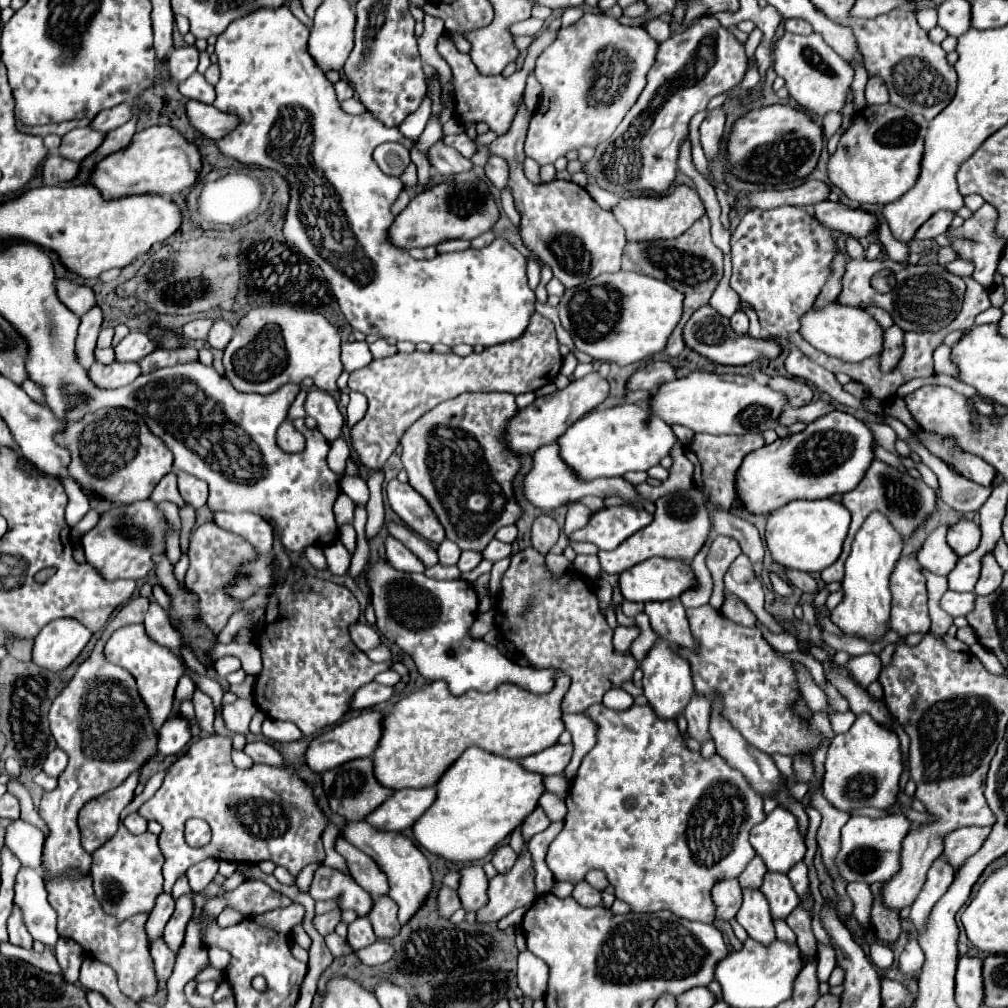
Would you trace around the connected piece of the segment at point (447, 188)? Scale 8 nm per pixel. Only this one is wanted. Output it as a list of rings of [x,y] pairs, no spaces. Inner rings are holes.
[[[477,178],[459,180],[459,182],[443,182],[433,186],[421,194],[417,194],[409,206],[395,218],[391,228],[387,230],[387,240],[395,248],[411,250],[421,246],[437,246],[445,240],[473,240],[475,236],[493,228],[499,218],[499,210],[487,192],[487,186],[477,182]]]

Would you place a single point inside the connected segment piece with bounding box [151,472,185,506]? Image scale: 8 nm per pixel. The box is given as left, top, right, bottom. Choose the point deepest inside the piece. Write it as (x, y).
(166, 489)

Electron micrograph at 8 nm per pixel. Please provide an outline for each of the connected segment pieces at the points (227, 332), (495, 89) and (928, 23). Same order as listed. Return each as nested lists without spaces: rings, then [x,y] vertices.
[[[217,320],[211,328],[211,334],[207,336],[207,342],[211,348],[217,348],[217,350],[223,350],[233,338],[233,328],[225,322],[225,320]]]
[[[543,30],[537,40],[529,46],[529,54],[525,58],[525,66],[523,70],[511,74],[509,78],[503,78],[503,76],[495,76],[495,78],[487,78],[487,76],[481,76],[477,66],[471,62],[469,54],[461,54],[451,40],[447,38],[439,38],[437,42],[437,50],[439,54],[445,58],[445,62],[451,66],[453,70],[453,82],[455,82],[455,114],[459,120],[467,120],[467,122],[473,122],[473,118],[483,118],[483,122],[489,124],[489,130],[493,130],[497,136],[503,136],[507,134],[507,130],[511,128],[511,122],[519,110],[519,102],[521,102],[521,94],[523,94],[523,88],[525,88],[525,80],[527,80],[527,74],[529,70],[535,68],[535,60],[537,56],[557,38],[558,31]]]
[[[921,10],[915,14],[917,16],[917,22],[925,28],[925,30],[931,30],[937,26],[937,10]]]

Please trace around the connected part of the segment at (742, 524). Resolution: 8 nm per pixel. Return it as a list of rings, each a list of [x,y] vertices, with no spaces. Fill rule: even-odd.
[[[715,510],[713,512],[713,530],[717,534],[725,534],[725,536],[735,538],[739,542],[743,554],[747,554],[753,564],[763,562],[765,546],[761,542],[761,536],[759,536],[757,528],[751,522],[747,522],[745,518],[733,516],[731,512]]]

